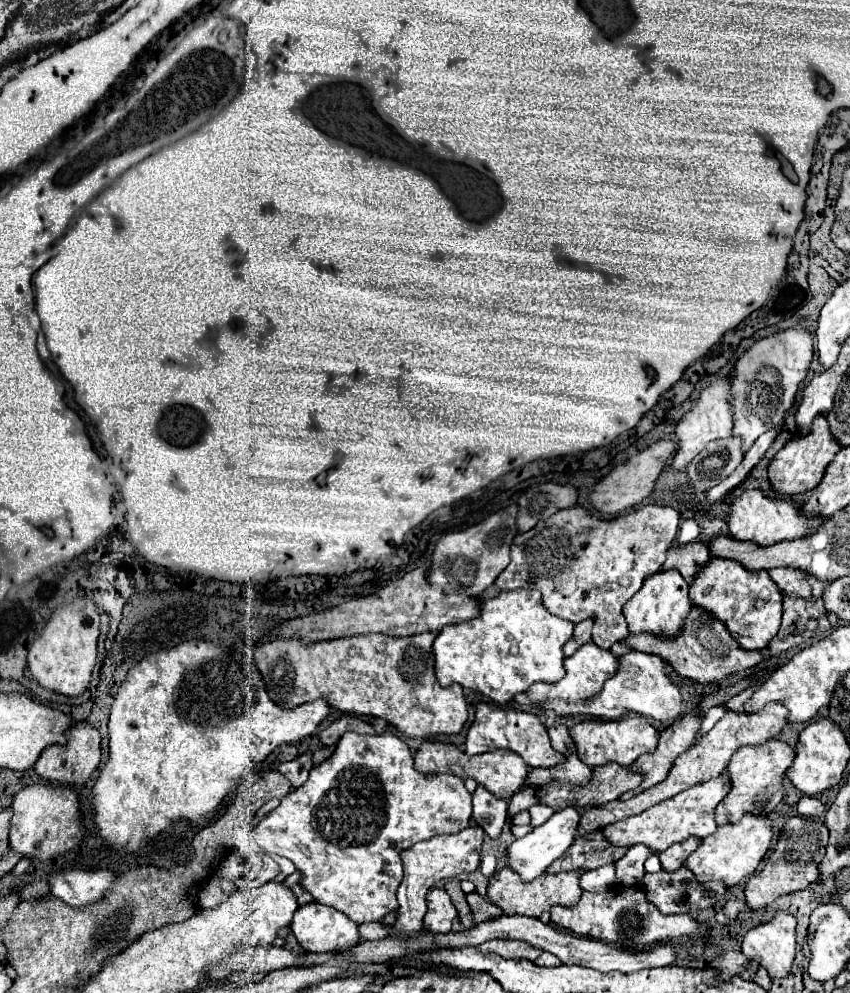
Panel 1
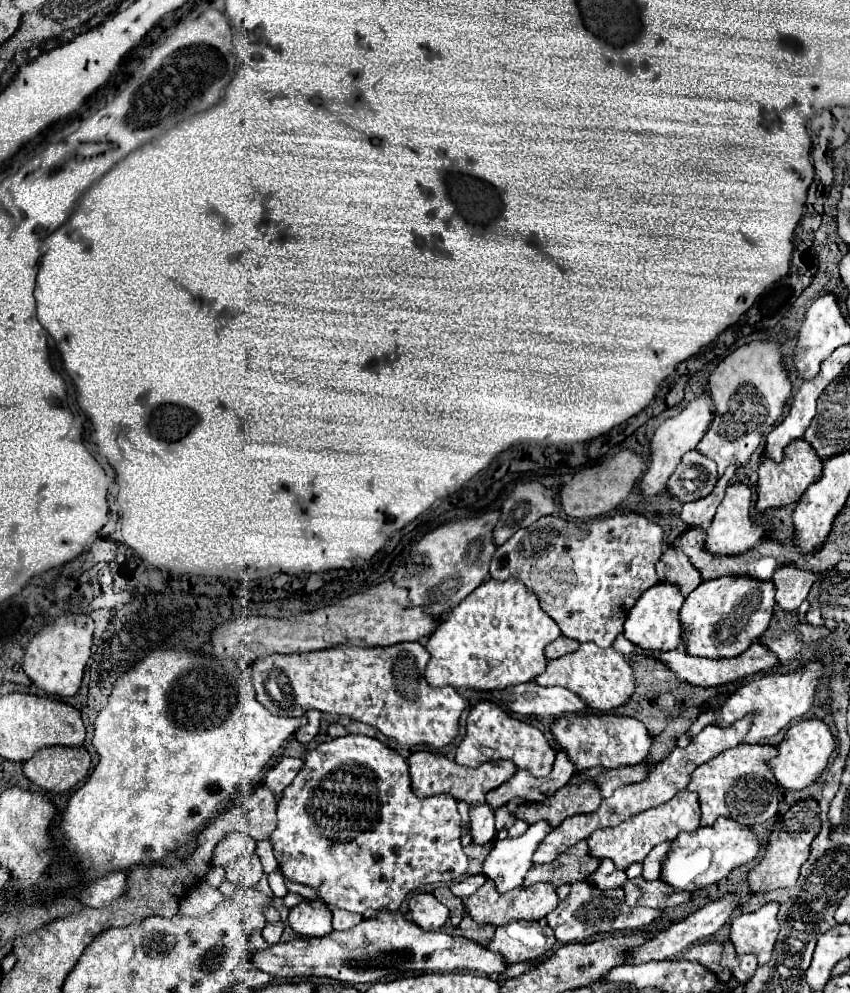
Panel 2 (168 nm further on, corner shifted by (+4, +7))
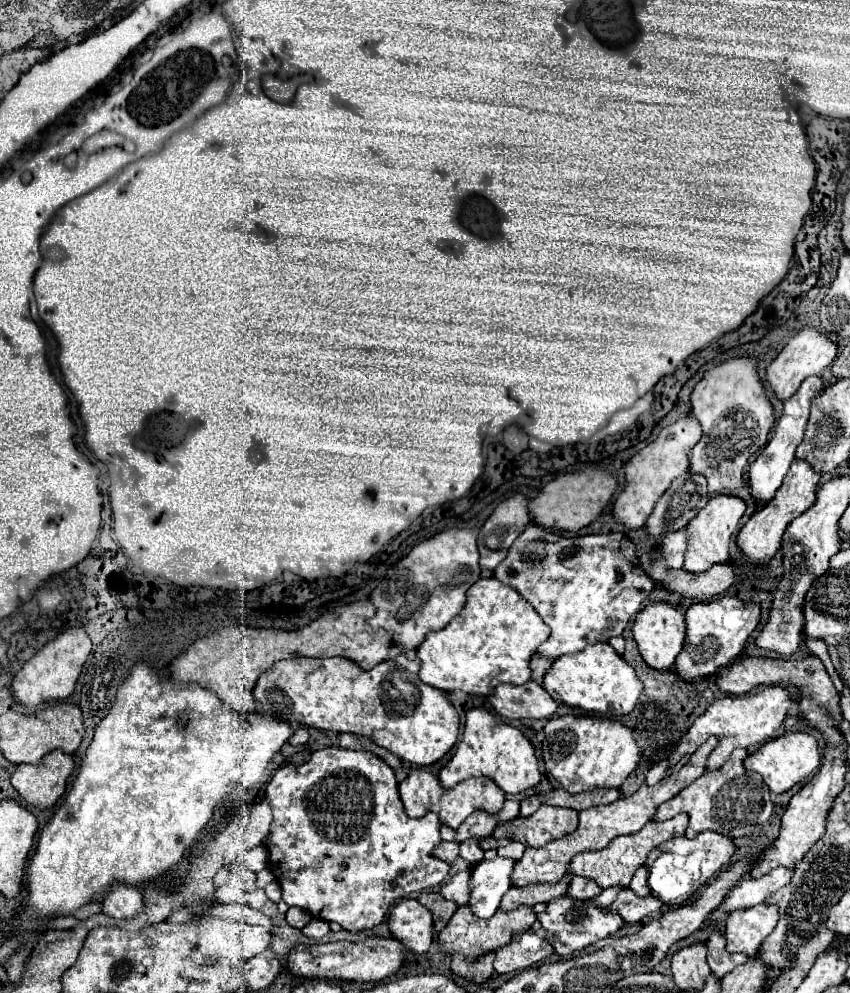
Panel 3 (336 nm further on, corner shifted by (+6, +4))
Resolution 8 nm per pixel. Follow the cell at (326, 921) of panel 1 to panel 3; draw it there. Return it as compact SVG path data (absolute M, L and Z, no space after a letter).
M290 907L288 913L286 913L286 921L290 927L296 927L296 929L302 929L308 921L310 921L310 915L304 913L300 907Z

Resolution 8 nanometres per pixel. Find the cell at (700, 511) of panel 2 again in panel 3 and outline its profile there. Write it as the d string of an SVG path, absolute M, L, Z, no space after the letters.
M684 531L668 533L668 535L660 541L660 553L662 553L664 565L666 565L668 569L682 569L684 551L686 551L686 533L684 533Z

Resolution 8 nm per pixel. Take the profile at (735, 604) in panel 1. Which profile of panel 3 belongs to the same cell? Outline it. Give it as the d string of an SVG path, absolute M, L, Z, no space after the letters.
M722 597L718 601L692 605L686 613L688 625L686 645L674 663L676 675L686 683L694 683L700 681L702 677L714 675L720 667L730 665L740 655L746 639L756 629L758 621L760 621L760 605L758 603L744 605L736 597Z

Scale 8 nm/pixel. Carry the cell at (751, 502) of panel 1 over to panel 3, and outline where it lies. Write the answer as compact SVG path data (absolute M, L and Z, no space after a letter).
M718 495L708 501L708 505L688 521L686 525L686 535L688 535L688 547L684 555L684 569L690 573L702 573L708 571L716 563L726 563L728 561L728 547L730 547L730 537L742 517L742 511L746 509L744 501L738 497L730 495Z

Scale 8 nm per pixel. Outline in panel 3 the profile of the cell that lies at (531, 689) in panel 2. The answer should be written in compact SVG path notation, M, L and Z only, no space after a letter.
M536 681L524 685L504 683L488 695L488 701L492 709L506 719L548 719L558 707L558 703Z

